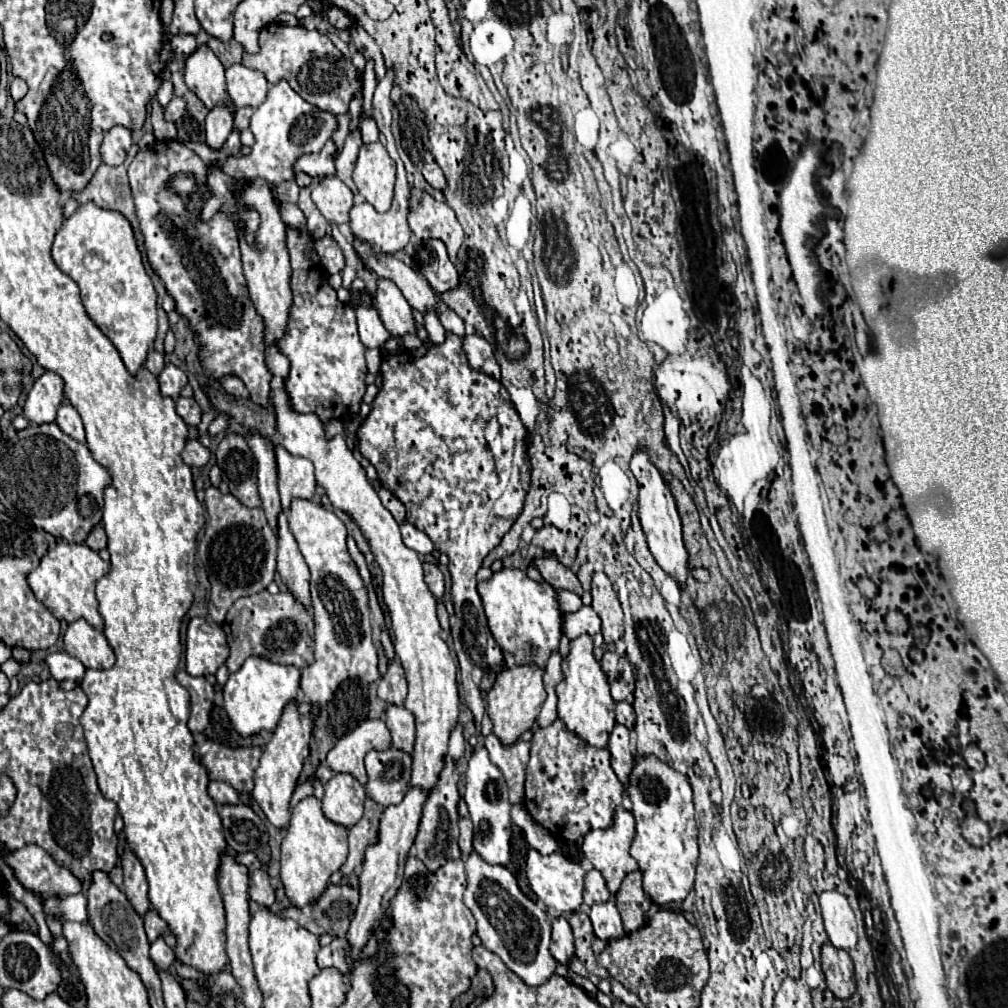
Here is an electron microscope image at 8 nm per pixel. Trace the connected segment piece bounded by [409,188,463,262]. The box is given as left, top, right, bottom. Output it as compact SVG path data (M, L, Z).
M411 188L409 194L409 226L421 240L439 238L445 242L449 258L455 262L457 250L463 242L463 228L447 202L435 200L431 194Z

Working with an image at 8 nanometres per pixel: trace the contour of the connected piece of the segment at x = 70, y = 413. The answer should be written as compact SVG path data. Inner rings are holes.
M63 402L63 406L59 408L55 424L57 424L65 434L69 434L71 438L79 440L81 444L85 442L85 430L83 430L83 424L81 424L81 418L79 418L77 410L75 410L69 402Z

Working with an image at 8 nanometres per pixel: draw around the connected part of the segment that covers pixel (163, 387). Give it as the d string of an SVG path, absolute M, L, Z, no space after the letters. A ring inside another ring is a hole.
M167 364L165 370L159 374L159 390L161 390L161 396L169 396L169 398L177 400L181 388L185 384L187 384L185 372L181 368L173 366L173 364Z

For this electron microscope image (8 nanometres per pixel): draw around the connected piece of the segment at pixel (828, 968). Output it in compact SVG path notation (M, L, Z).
M825 942L821 946L821 966L827 976L827 986L837 998L849 998L855 992L853 962L847 952Z

